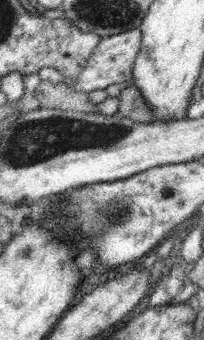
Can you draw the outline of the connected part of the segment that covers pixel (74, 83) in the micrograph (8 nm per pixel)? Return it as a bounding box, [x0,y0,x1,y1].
[62,28,141,94]

